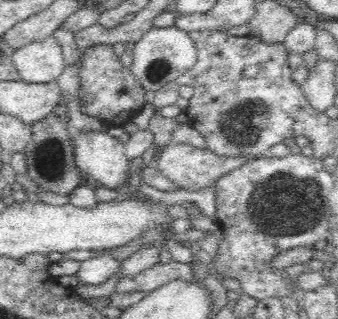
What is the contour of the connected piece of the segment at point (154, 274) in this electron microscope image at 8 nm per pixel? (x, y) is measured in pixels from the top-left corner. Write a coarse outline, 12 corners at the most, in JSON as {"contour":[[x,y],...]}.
{"contour":[[157,263],[136,278],[122,278],[114,292],[152,292],[174,280],[190,282],[189,264]]}

